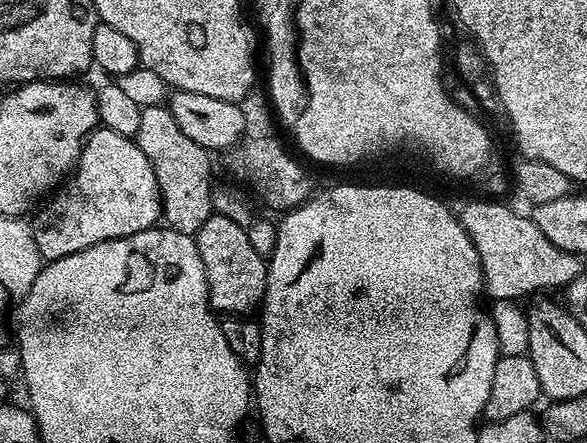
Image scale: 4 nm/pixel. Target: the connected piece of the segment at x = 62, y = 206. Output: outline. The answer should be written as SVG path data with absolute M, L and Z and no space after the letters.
M98 127L86 137L75 172L36 213L37 218L31 221L35 247L39 247L42 258L50 262L95 243L154 228L162 220L161 192L155 171L136 140Z

